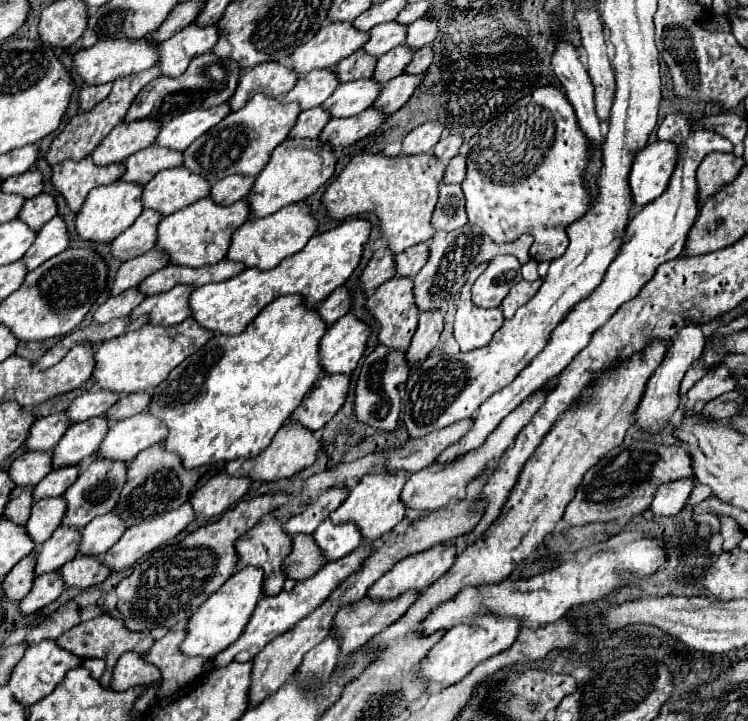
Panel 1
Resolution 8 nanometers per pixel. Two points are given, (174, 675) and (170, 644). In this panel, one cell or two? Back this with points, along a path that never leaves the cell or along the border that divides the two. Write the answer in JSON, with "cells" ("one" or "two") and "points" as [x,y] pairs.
{"cells":"one","points":[[170,662]]}

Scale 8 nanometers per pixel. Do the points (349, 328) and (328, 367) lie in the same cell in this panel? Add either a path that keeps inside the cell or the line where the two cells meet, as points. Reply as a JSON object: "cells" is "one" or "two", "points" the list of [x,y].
{"cells":"one","points":[[328,347]]}

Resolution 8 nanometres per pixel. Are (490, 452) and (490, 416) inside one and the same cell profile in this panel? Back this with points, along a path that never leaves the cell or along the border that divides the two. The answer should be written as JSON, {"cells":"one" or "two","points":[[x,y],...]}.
{"cells":"two","points":[[452,460],[459,459],[466,455],[466,452],[474,451],[476,448],[481,447],[485,443],[486,438],[501,424],[501,421],[526,399]]}

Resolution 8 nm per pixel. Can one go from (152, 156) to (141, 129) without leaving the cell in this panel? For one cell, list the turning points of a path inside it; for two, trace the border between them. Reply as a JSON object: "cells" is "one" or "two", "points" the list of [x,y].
{"cells":"two","points":[[122,163],[132,154],[155,144]]}

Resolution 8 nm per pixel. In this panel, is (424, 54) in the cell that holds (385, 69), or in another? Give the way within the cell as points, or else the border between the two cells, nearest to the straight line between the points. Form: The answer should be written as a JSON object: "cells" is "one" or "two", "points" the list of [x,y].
{"cells":"two","points":[[403,73],[403,71],[405,71],[405,67],[413,60],[413,51]]}

